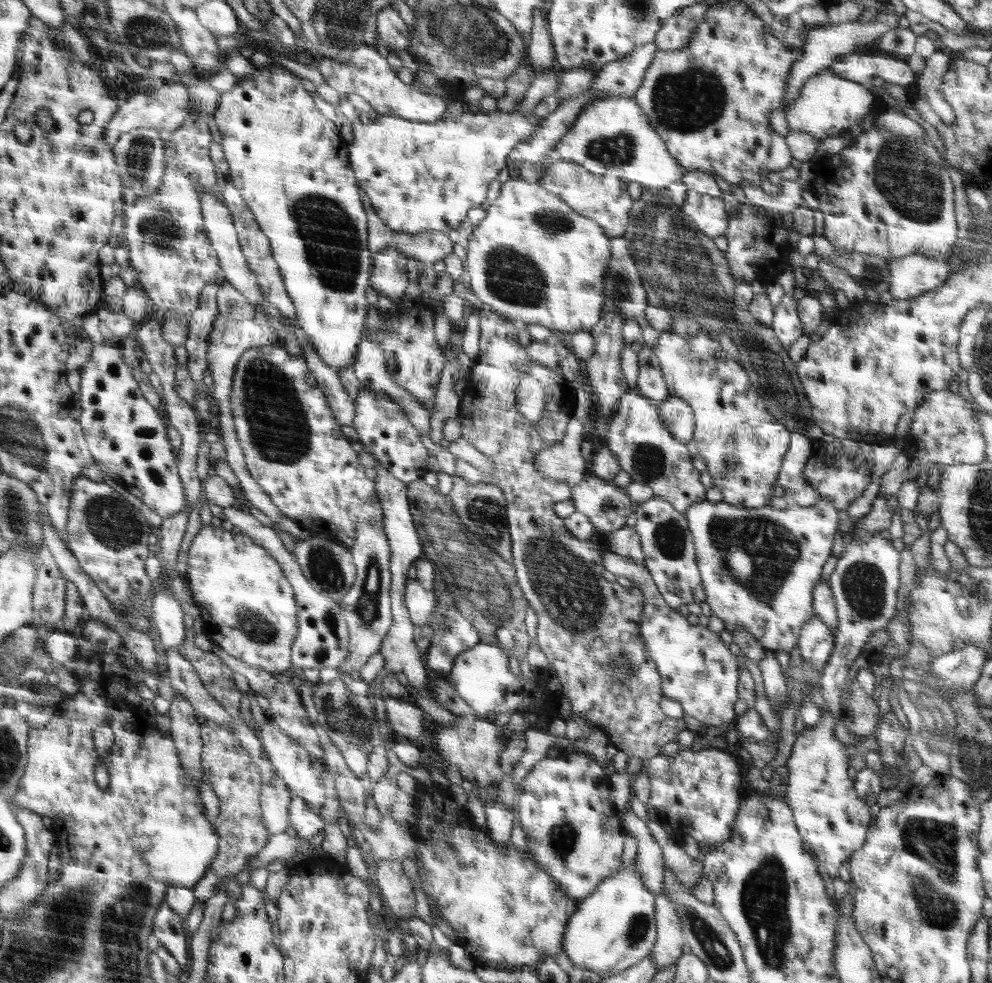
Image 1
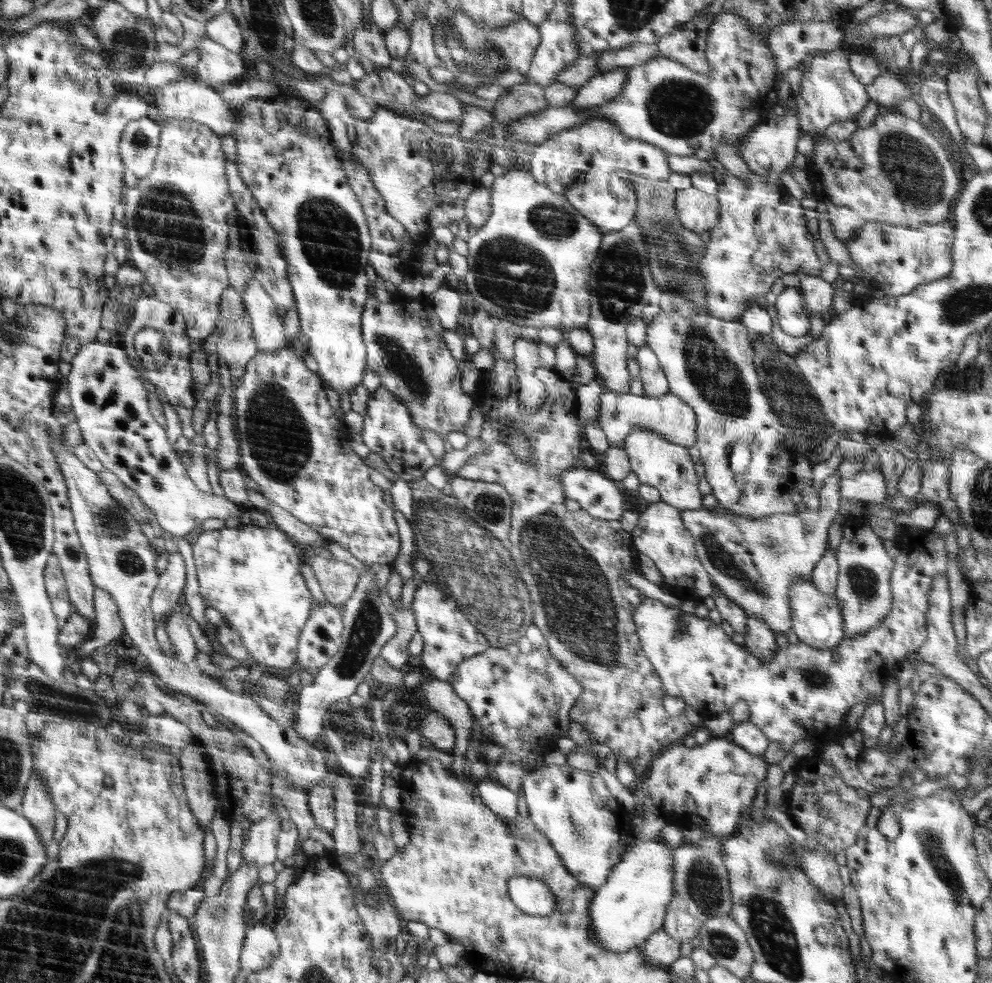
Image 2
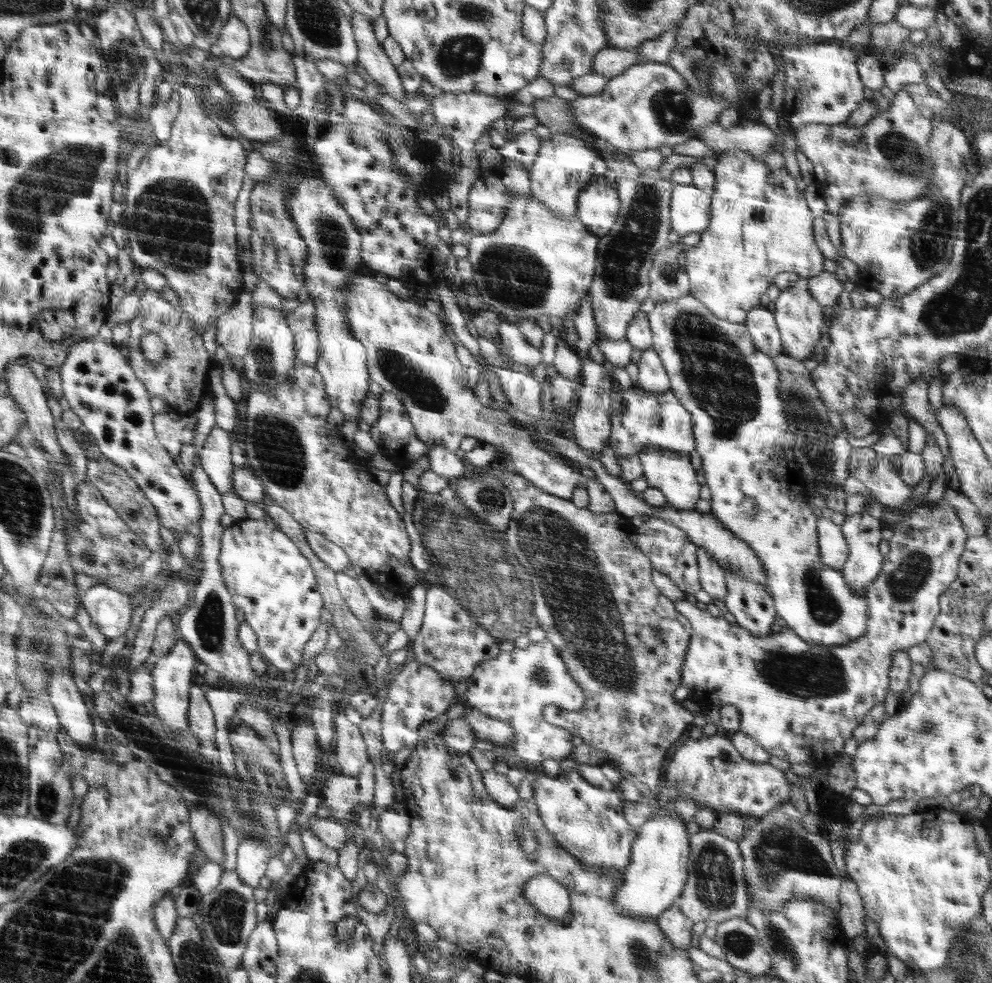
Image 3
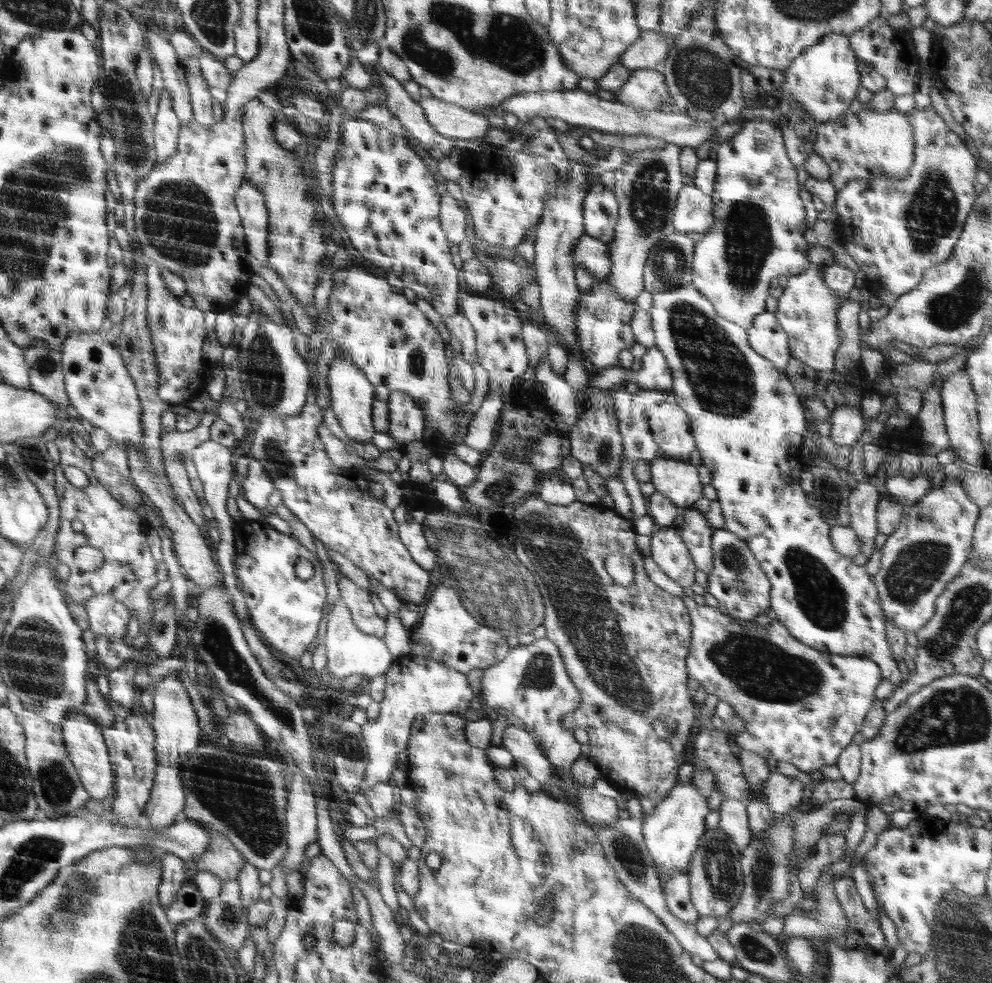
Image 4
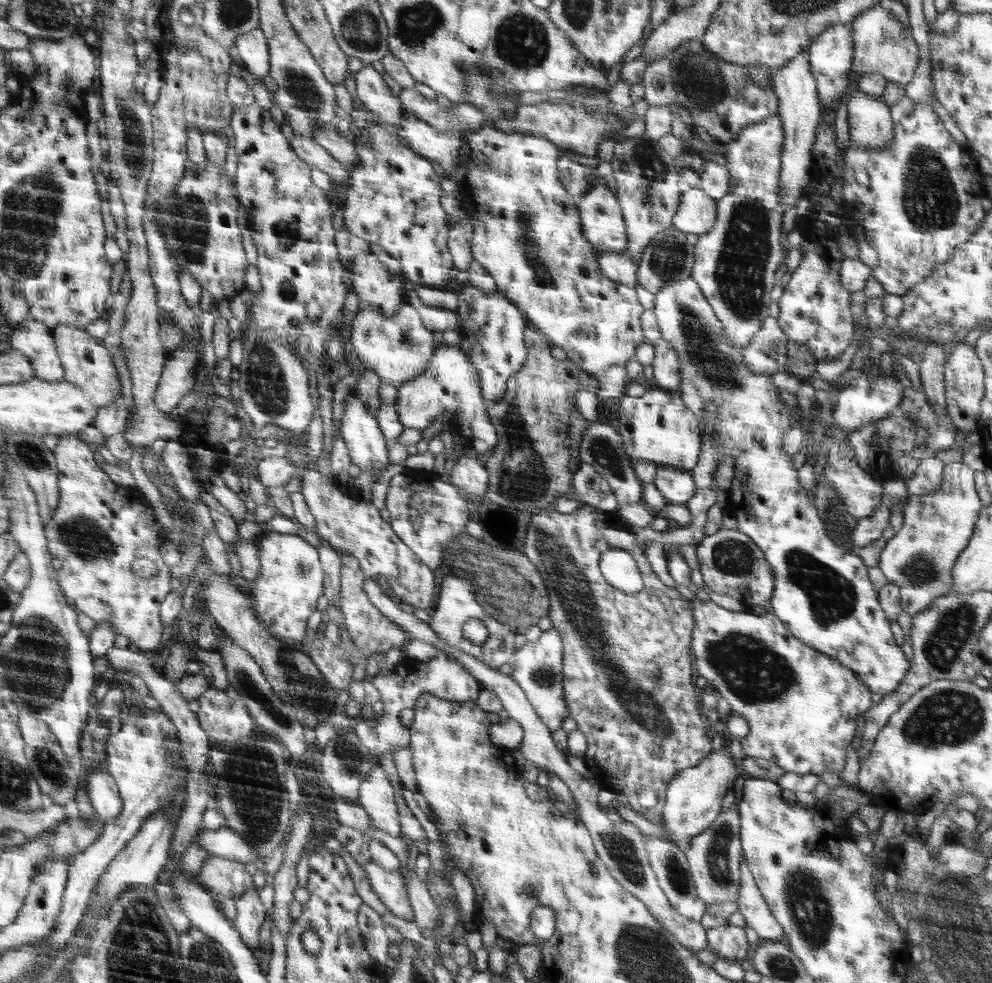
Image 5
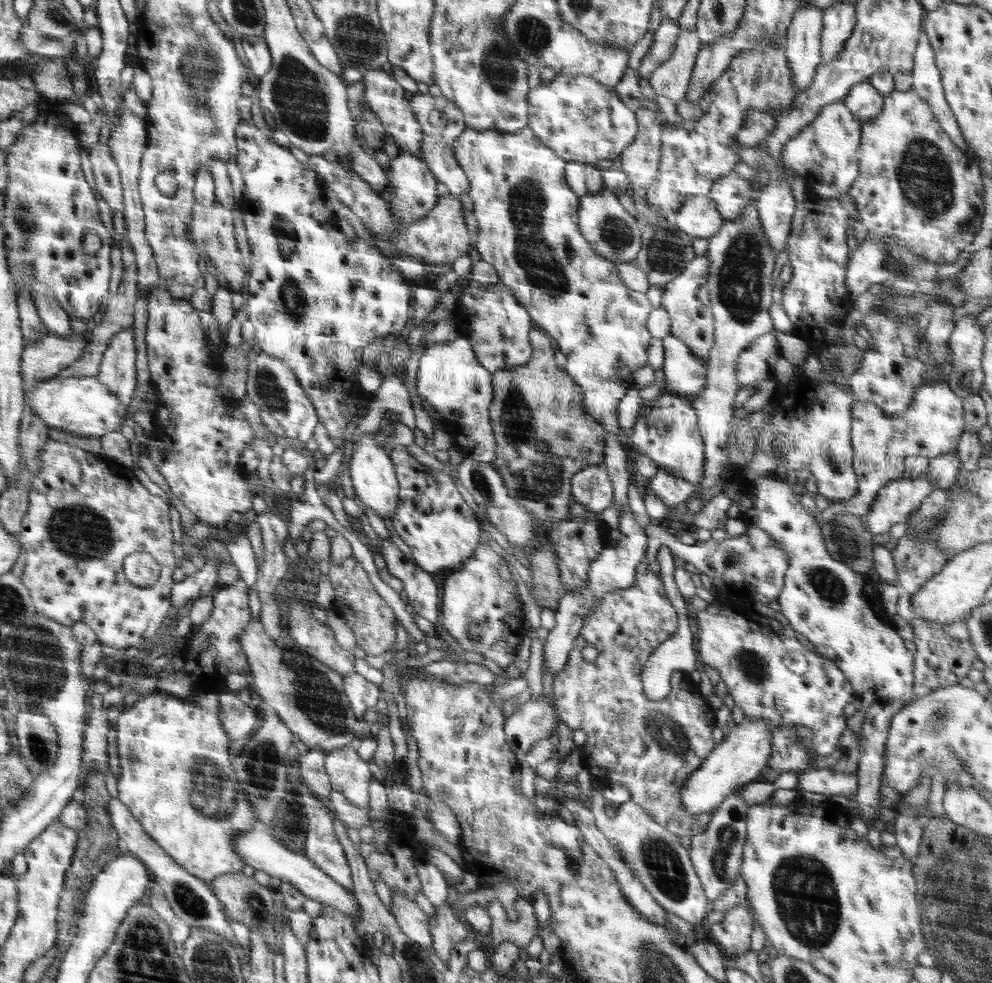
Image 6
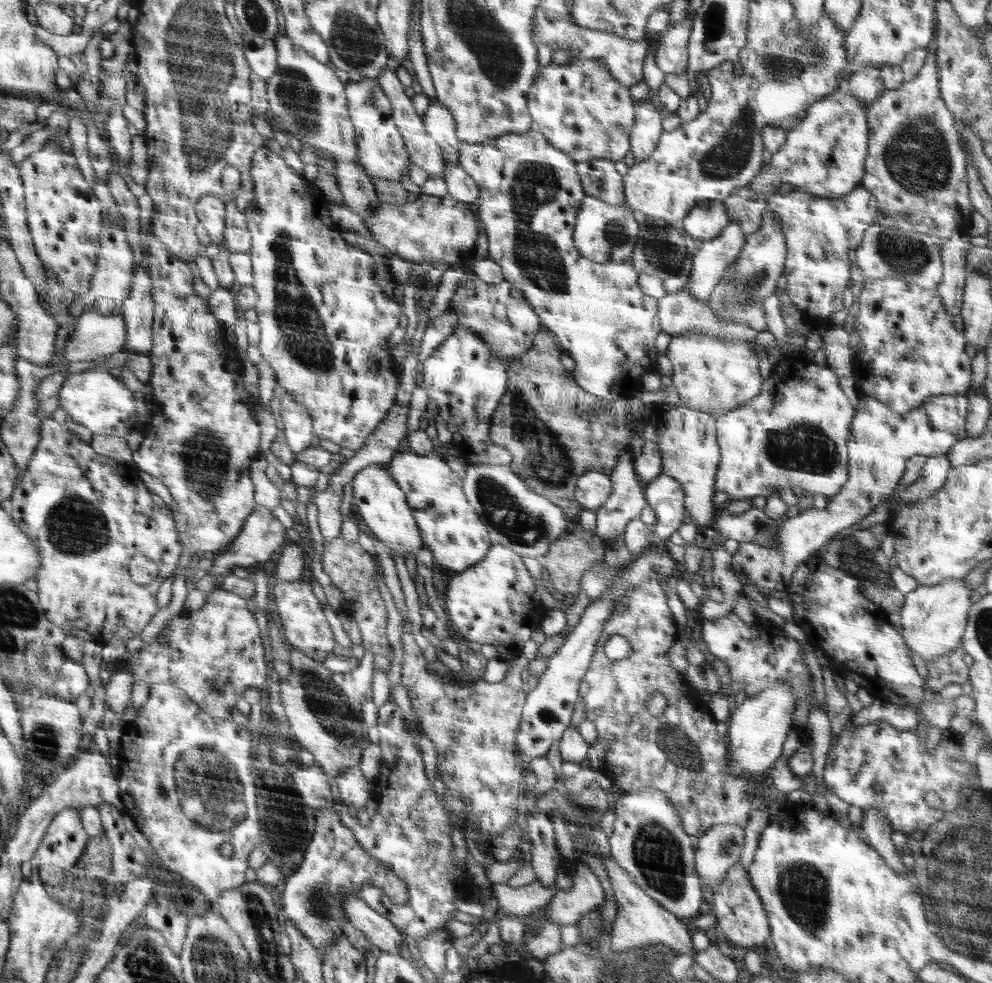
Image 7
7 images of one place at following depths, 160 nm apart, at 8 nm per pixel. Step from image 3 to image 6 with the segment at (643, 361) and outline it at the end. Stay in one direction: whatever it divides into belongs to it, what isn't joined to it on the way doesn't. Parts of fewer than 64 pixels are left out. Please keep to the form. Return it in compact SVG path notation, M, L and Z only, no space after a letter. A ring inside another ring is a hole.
M670 334L663 338L663 347L664 386L683 397L696 396L706 384L706 362L701 362L683 340Z

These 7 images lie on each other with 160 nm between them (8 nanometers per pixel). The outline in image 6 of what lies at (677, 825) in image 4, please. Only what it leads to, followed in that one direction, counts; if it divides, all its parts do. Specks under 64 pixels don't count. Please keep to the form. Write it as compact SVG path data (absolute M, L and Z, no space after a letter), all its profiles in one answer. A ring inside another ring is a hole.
M746 716L738 727L730 723L724 740L711 750L711 753L704 758L704 762L700 768L692 774L690 780L686 780L681 786L679 793L685 811L690 815L713 812L728 795L737 791L741 786L761 779L768 768L768 762L770 762L772 752L771 740L771 728L765 720L749 720Z

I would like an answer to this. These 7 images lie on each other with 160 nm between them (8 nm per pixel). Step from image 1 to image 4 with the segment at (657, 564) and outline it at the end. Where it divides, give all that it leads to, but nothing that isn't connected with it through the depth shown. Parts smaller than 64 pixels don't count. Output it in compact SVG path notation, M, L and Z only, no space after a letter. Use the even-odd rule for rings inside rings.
M668 526L651 534L651 557L662 572L683 588L695 583L697 568L678 528Z

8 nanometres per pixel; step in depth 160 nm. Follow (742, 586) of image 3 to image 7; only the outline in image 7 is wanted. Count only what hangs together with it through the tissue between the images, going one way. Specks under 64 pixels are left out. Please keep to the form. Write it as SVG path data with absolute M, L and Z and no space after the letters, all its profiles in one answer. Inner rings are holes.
M965 393L953 395L936 395L926 399L919 407L906 414L898 414L878 399L864 397L864 402L855 406L855 415L851 422L851 436L847 442L849 454L848 480L840 492L829 498L824 510L803 509L797 516L786 519L777 532L777 547L762 548L753 542L742 542L738 551L733 554L732 566L735 577L745 583L750 582L758 593L767 595L775 590L787 588L792 580L796 567L809 556L820 550L837 533L860 522L868 516L881 502L888 500L905 471L906 461L911 456L927 457L947 453L959 440L966 439L966 419L968 416L968 399Z

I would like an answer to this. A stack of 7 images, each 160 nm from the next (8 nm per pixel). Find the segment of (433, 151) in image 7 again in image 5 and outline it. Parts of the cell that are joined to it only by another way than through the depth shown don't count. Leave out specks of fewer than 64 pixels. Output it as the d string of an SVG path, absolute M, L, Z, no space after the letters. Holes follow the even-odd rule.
M365 65L354 73L356 96L364 106L374 113L381 122L386 121L401 128L401 116L404 109L399 97L396 97L382 79L382 75L372 67Z

